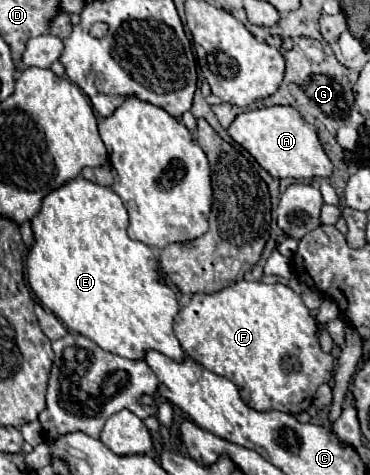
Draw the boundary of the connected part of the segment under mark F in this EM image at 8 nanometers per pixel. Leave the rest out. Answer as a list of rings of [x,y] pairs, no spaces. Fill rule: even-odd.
[[[241,280],[213,294],[193,294],[191,302],[175,316],[175,336],[191,360],[231,380],[239,388],[243,402],[259,412],[305,412],[315,398],[317,386],[333,378],[333,356],[321,350],[309,308],[303,304],[301,296],[285,284]]]

